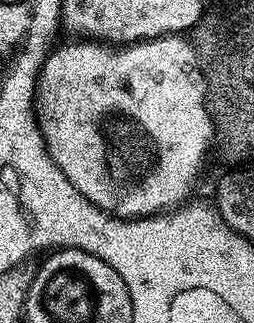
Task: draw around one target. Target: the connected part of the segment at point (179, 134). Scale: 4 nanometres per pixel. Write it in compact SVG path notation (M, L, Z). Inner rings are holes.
M163 34L160 38L147 42L120 45L95 40L72 41L76 42L68 42L65 46L57 45L49 53L40 70L40 77L36 79L36 119L54 164L62 168L66 180L70 180L70 184L74 184L74 188L78 188L78 192L82 192L82 196L90 200L90 204L102 208L107 214L113 214L116 218L148 218L151 214L162 214L176 209L177 206L185 205L193 197L192 189L200 178L200 169L204 166L208 145L211 147L214 142L212 120L205 102L203 72L191 41L178 34Z

